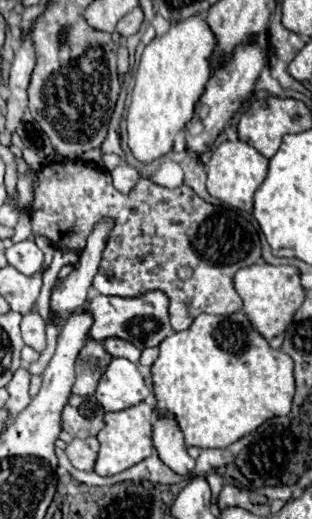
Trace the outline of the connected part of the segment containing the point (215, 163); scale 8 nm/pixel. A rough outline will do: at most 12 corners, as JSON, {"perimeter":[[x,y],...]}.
{"perimeter":[[224,141],[206,165],[206,189],[252,211],[268,159],[244,141]]}

